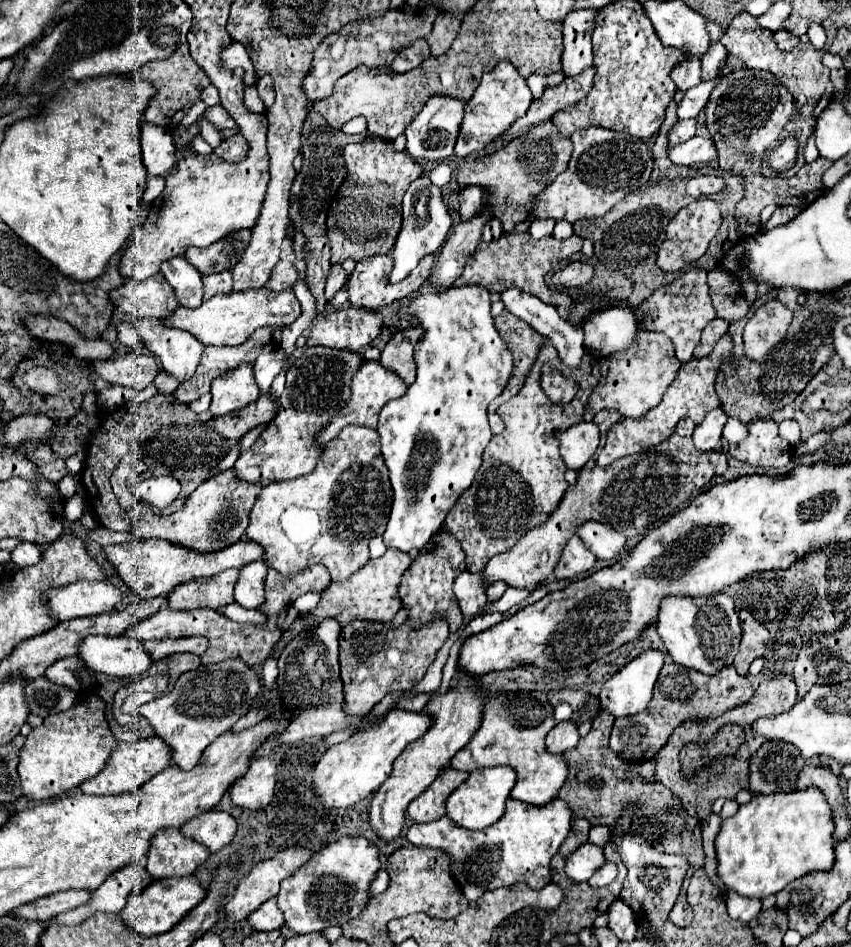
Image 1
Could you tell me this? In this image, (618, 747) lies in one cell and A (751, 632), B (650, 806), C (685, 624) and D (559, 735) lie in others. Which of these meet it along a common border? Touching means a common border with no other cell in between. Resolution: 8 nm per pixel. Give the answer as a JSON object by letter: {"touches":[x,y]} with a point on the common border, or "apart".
{"A":{"touches":[738,672]},"B":{"touches":[609,741]},"C":{"touches":[700,671]},"D":"apart"}

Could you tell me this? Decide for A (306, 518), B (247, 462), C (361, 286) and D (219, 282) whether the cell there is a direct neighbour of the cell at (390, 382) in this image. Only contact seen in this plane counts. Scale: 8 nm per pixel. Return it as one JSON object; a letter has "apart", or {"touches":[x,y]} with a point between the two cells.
{"A":{"touches":[344,427]},"B":{"touches":[341,409]},"C":"apart","D":"apart"}

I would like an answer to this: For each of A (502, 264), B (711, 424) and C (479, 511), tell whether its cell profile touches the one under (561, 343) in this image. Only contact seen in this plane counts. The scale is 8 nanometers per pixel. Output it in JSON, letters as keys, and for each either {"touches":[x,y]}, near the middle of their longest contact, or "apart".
{"A":{"touches":[544,302]},"B":"apart","C":{"touches":[560,358]}}

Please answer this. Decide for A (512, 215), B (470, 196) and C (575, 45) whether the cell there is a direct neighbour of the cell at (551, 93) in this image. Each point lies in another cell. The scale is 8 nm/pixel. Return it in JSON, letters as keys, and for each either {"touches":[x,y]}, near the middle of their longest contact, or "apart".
{"A":{"touches":[531,128]},"B":"apart","C":{"touches":[580,72]}}

